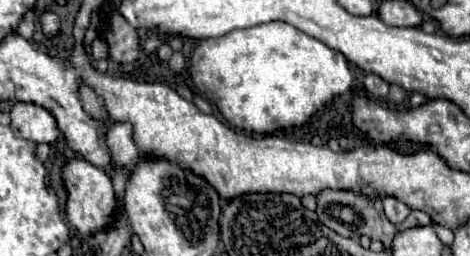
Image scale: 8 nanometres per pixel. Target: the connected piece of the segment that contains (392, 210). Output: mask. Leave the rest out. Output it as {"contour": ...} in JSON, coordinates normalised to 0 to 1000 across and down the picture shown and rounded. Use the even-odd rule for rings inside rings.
{"contour":[[[817,770],[817,832],[834,871],[847,879],[851,863],[860,863],[860,848],[868,848],[872,824],[877,816],[864,793],[847,785],[843,770]]]}

